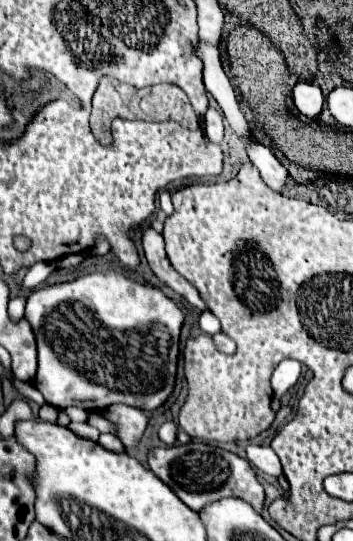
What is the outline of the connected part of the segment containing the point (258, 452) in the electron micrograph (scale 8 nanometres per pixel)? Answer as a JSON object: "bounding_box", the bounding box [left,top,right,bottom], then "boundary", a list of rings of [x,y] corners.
{"bounding_box":[246,445,282,477],"boundary":[[[248,445],[246,447],[248,453],[248,461],[262,473],[280,477],[282,475],[282,467],[280,467],[280,459],[278,455],[270,449],[270,447],[262,447],[262,445]]]}

